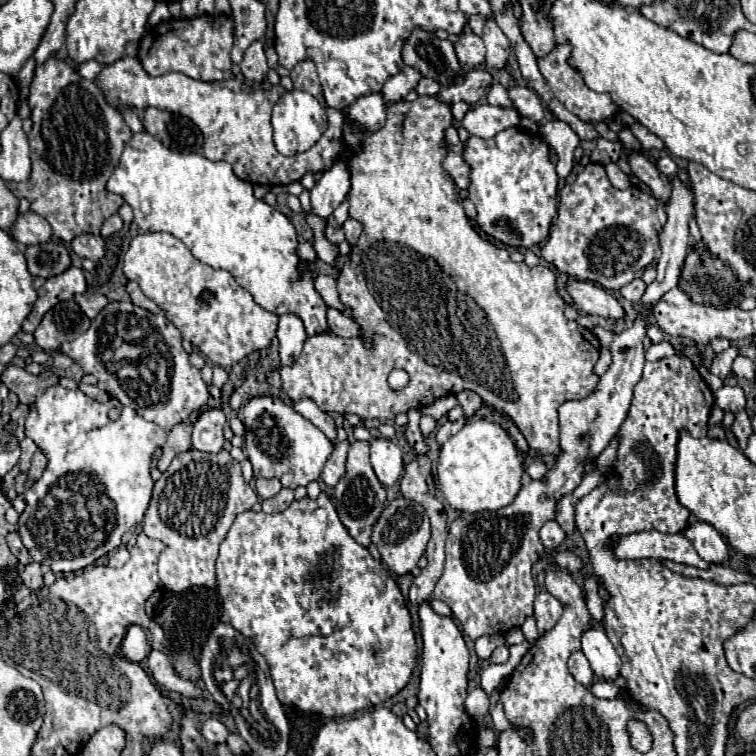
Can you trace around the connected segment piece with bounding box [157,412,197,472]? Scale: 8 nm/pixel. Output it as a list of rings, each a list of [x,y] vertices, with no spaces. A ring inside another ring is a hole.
[[[193,412],[193,414],[189,416],[189,420],[185,420],[183,424],[177,424],[177,426],[169,432],[167,442],[163,444],[163,454],[161,454],[159,462],[157,462],[157,468],[159,468],[161,472],[165,472],[165,470],[169,468],[171,460],[173,460],[177,454],[187,452],[187,450],[191,448],[191,428],[193,428],[193,422],[195,422],[195,420],[197,420],[197,412]]]

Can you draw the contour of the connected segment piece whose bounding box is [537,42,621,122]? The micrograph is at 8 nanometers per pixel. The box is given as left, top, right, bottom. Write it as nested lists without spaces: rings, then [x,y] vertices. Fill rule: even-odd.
[[[565,42],[565,44],[557,44],[557,46],[553,48],[553,52],[549,52],[547,56],[537,58],[537,66],[539,66],[539,70],[541,70],[543,78],[545,78],[545,82],[549,84],[551,92],[555,94],[555,98],[557,98],[569,112],[573,112],[577,118],[581,118],[581,120],[585,120],[585,122],[605,122],[605,120],[609,120],[611,116],[617,116],[617,114],[621,112],[621,108],[611,100],[609,94],[597,94],[597,92],[593,92],[593,90],[585,84],[585,80],[583,80],[583,76],[577,72],[577,68],[573,68],[573,66],[569,64],[569,56],[571,56],[571,44]]]

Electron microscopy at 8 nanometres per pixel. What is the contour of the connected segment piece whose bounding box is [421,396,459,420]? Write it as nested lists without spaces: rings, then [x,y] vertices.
[[[443,396],[441,400],[435,400],[433,404],[429,404],[427,408],[423,408],[421,412],[423,414],[429,414],[429,416],[433,416],[435,420],[439,420],[441,416],[445,416],[453,406],[457,406],[459,404],[459,400],[455,398],[455,396]]]

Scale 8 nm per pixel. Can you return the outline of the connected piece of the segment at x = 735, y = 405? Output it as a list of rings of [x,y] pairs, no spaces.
[[[723,386],[715,392],[715,404],[723,410],[723,412],[741,412],[745,410],[745,394],[741,390],[741,386]]]

